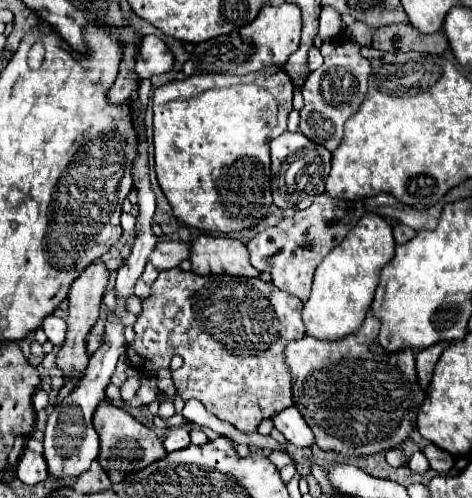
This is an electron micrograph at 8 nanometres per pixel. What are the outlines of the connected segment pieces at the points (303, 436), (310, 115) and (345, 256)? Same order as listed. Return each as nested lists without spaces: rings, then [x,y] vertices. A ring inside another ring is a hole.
[[[289,407],[281,411],[279,415],[273,417],[273,423],[275,423],[275,429],[279,429],[285,435],[285,439],[295,447],[315,445],[315,435],[311,427],[305,423],[305,419],[301,417],[301,413],[297,411],[297,407]]]
[[[339,33],[333,39],[325,39],[321,45],[321,55],[325,63],[313,71],[303,85],[305,107],[299,111],[301,121],[299,129],[305,137],[315,141],[317,145],[335,151],[343,139],[343,123],[359,109],[367,93],[367,79],[371,73],[371,65],[359,53],[361,45],[355,43],[353,37]]]
[[[365,213],[361,221],[349,231],[341,245],[337,245],[317,267],[313,291],[303,307],[303,323],[307,335],[317,339],[341,339],[355,333],[371,307],[381,269],[393,259],[395,241],[391,225],[377,213]]]

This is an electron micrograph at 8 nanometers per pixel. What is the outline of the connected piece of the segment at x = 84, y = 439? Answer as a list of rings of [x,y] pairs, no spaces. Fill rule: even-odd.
[[[109,313],[107,317],[107,329],[105,329],[105,343],[91,355],[89,367],[85,377],[81,379],[79,387],[69,393],[69,397],[53,409],[49,415],[47,427],[45,427],[45,451],[43,457],[49,467],[49,475],[55,479],[65,479],[65,477],[77,477],[89,469],[89,465],[97,459],[99,455],[99,437],[93,429],[91,417],[101,399],[105,399],[105,387],[115,373],[115,363],[119,355],[123,355],[127,349],[125,337],[123,337],[123,325],[115,313]]]

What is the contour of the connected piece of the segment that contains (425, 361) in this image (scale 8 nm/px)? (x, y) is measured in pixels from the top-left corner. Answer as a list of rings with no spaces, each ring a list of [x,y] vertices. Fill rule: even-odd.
[[[437,343],[437,345],[431,345],[427,349],[421,349],[419,353],[415,353],[415,363],[417,363],[417,379],[421,383],[421,389],[427,389],[429,381],[431,381],[431,375],[433,375],[433,367],[439,359],[439,355],[443,353],[443,349],[447,347],[447,343]]]

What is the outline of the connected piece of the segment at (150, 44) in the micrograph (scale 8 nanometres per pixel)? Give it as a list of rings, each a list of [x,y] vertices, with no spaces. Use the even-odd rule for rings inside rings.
[[[147,35],[139,49],[135,71],[141,79],[151,79],[155,75],[173,69],[173,53],[157,35]]]

